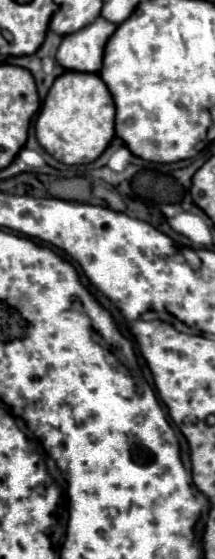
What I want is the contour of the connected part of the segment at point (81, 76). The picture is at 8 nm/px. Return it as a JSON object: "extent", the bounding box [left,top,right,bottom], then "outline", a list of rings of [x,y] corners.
{"extent":[36,71,114,165],"outline":[[[64,71],[50,87],[36,119],[38,143],[66,165],[92,163],[114,137],[114,101],[98,73]]]}

